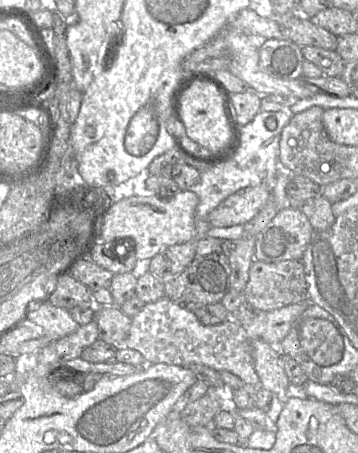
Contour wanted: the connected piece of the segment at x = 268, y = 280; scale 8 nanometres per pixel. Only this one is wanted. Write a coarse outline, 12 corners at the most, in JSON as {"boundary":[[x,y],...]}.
{"boundary":[[254,260],[243,298],[260,311],[307,301],[301,260]]}

